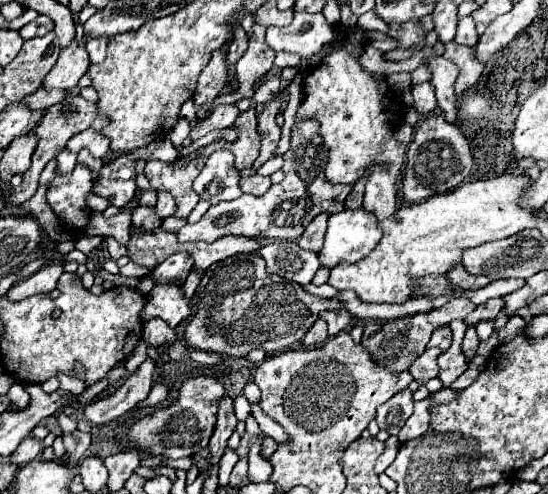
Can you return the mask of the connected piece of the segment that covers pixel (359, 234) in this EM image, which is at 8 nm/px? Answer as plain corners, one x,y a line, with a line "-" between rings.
353,209
329,217
325,243
319,251
323,267
333,267
339,261
355,263
367,257
381,239
379,223
369,211

